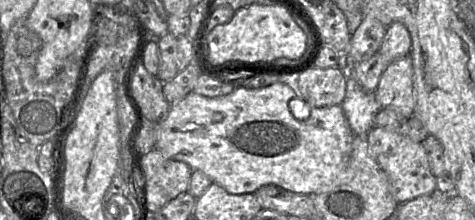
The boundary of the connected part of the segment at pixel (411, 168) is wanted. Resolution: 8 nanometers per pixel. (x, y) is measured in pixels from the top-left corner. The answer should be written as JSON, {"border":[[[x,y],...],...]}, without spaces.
{"border":[[[373,127],[366,134],[366,140],[370,155],[387,175],[391,193],[398,204],[436,191],[437,178],[430,170],[428,157],[421,143],[382,127]]]}

